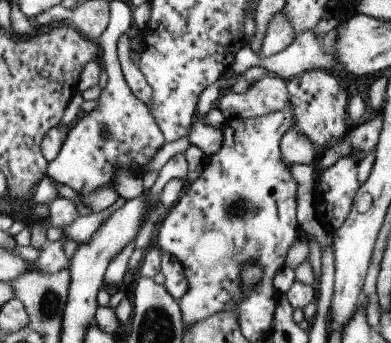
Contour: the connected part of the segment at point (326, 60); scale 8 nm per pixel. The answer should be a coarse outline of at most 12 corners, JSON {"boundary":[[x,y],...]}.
{"boundary":[[314,30],[302,32],[282,52],[258,58],[238,50],[232,70],[264,66],[284,82],[310,70],[338,66],[334,50],[320,48]]}

